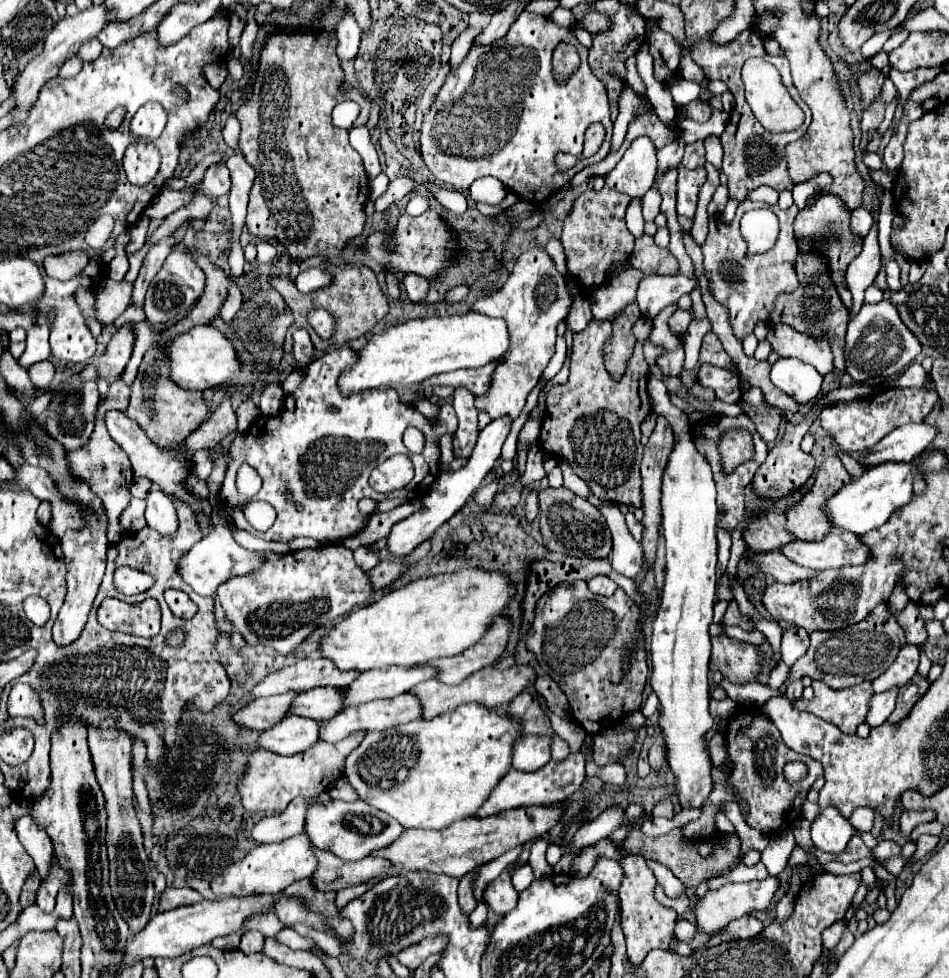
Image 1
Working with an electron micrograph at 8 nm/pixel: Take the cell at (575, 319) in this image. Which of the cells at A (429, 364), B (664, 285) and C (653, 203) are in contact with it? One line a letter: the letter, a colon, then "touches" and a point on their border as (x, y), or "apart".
A: apart
B: apart
C: apart

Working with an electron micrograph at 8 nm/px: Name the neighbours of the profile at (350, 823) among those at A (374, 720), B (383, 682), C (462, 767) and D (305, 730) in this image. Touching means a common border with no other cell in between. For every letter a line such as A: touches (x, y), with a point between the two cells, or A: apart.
A: apart
B: apart
C: touches (382, 811)
D: apart

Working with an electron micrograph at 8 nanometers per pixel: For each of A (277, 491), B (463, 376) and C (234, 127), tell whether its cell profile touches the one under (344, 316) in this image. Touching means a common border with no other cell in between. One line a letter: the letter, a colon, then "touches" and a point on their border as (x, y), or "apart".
A: touches (330, 349)
B: apart
C: touches (240, 126)

